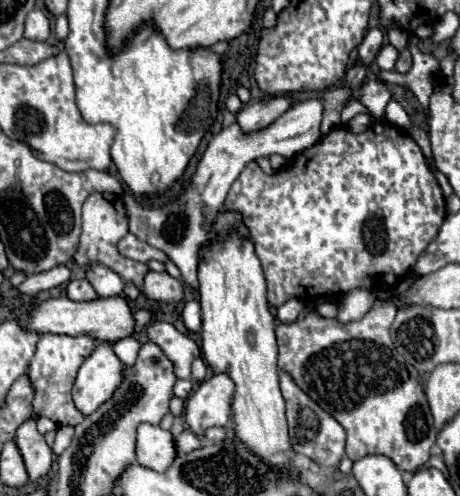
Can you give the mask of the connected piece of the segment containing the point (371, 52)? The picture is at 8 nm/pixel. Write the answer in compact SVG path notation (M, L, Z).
M371 28L371 30L365 34L365 38L363 38L363 42L359 44L359 48L357 48L357 58L359 58L363 64L371 64L373 58L377 56L381 44L383 44L383 38L385 38L385 34L383 34L381 28Z

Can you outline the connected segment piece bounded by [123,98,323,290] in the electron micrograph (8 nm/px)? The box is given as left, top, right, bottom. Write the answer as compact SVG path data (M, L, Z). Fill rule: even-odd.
M313 98L313 100L297 102L271 126L255 132L243 132L243 128L237 122L231 124L227 130L221 130L209 142L203 158L197 164L195 174L191 176L191 182L185 186L181 196L175 198L175 202L167 202L161 208L151 208L141 198L135 198L129 192L123 194L123 202L129 214L129 230L147 244L163 250L181 270L185 286L197 290L199 288L197 268L201 262L201 250L209 246L213 240L211 224L215 222L219 210L223 208L231 184L237 180L243 168L259 156L279 154L283 158L291 158L313 146L315 140L319 140L321 116L323 116L323 104L319 104L319 98Z

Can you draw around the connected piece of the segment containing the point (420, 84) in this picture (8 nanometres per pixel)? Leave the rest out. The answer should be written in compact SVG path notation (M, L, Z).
M409 38L408 48L412 54L411 70L405 74L381 71L379 79L387 84L407 86L427 112L427 100L433 94L433 80L439 72L439 60L433 54L424 54L418 48L419 38Z

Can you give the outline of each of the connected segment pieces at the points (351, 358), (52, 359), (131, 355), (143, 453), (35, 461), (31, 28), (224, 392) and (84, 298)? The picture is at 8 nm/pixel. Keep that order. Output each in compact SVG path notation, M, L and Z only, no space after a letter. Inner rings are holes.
M393 298L377 300L361 320L343 324L317 316L311 306L303 320L275 328L279 346L277 364L281 370L291 372L299 388L345 428L345 454L351 460L383 454L391 458L399 470L415 472L429 460L437 428L419 372L407 366L391 344L389 328L395 312L397 304Z
M43 334L37 342L37 352L29 364L29 378L35 388L33 408L37 416L47 416L59 426L77 426L83 422L83 414L75 408L71 390L75 384L75 376L79 366L91 356L95 348L95 340L89 336L59 336L59 334Z
M129 336L129 338L123 338L123 340L115 342L115 344L113 344L113 350L115 350L115 354L119 356L119 360L121 360L125 366L131 368L131 366L135 364L135 360L137 360L139 342Z
M139 424L135 448L137 462L157 472L165 472L177 454L173 434L155 424Z
M27 420L19 426L15 436L17 448L21 450L21 456L25 456L25 468L29 474L29 480L39 480L39 476L47 476L53 462L53 452L47 446L43 434L37 432L35 420Z
M35 8L27 14L27 20L25 20L25 38L31 38L31 40L47 40L51 34L51 26L49 26L49 20L47 16Z
M211 376L185 400L185 422L189 430L203 436L211 426L227 426L231 420L231 392L235 386L229 376Z
M83 278L83 280L71 280L67 284L67 296L75 302L91 302L97 300L97 292L91 288L91 284Z

